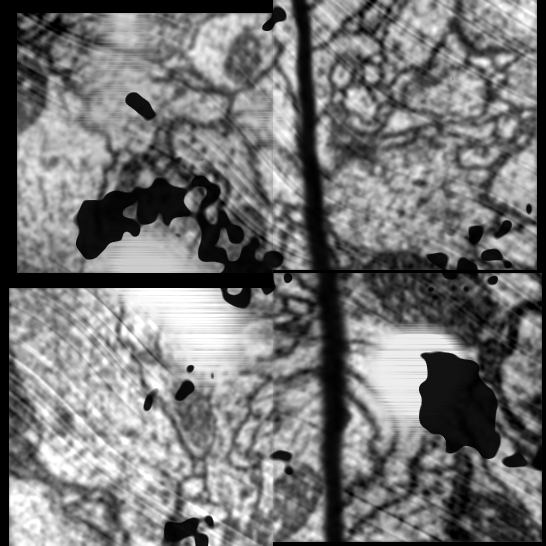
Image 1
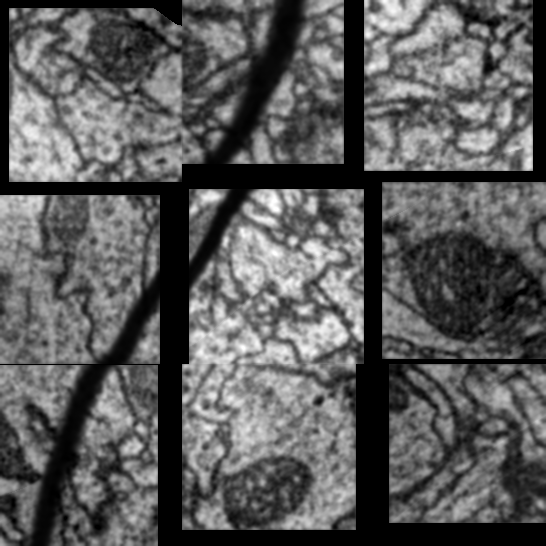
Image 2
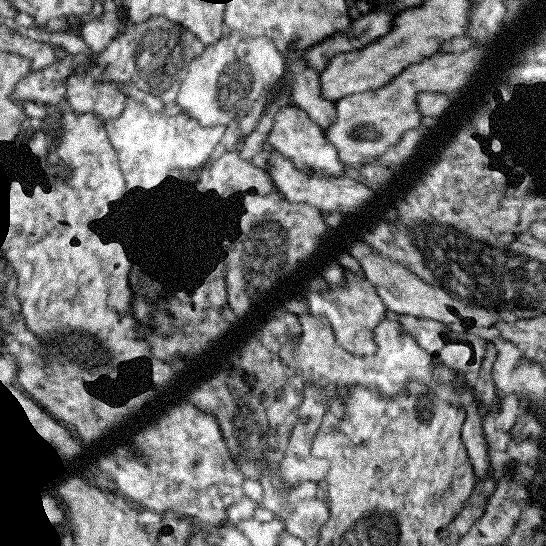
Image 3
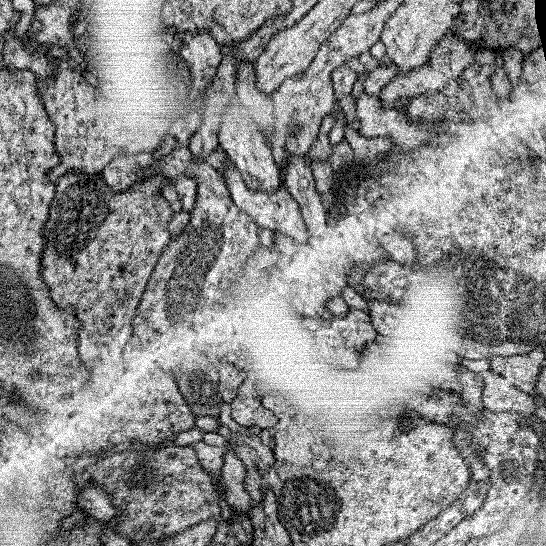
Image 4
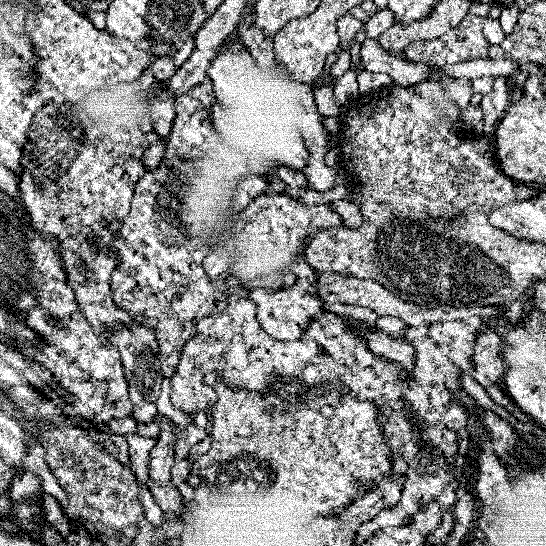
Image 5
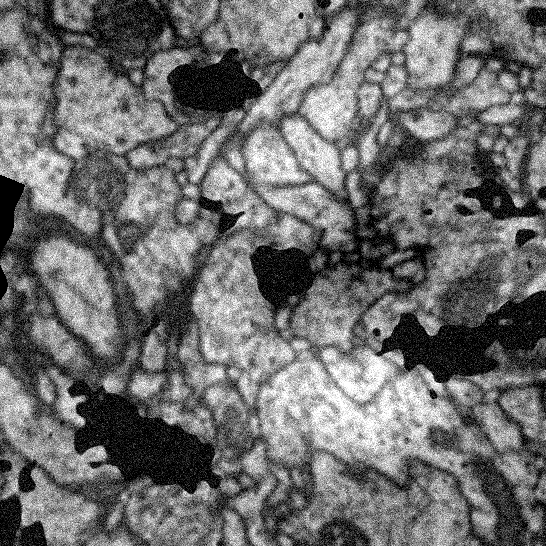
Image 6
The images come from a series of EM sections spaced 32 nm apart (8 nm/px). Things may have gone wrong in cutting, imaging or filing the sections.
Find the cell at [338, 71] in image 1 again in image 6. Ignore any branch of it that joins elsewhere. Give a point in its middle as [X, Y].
[370, 95]

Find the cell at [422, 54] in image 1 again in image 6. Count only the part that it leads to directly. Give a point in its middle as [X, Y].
[431, 55]

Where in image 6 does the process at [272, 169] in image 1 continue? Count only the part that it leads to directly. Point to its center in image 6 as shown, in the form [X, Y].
[312, 204]

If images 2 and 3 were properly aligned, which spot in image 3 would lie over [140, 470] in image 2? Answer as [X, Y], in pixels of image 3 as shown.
[256, 529]

